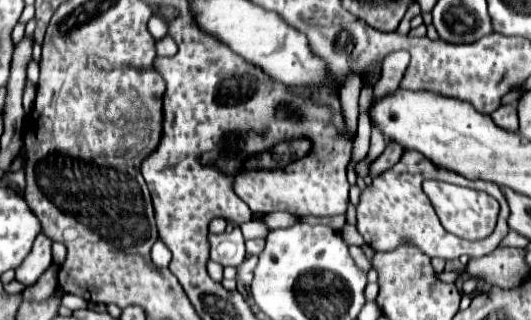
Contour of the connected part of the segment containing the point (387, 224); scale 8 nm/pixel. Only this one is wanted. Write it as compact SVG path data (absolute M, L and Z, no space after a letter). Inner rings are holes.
M405 149L401 159L391 169L387 169L381 177L373 179L373 185L361 193L361 201L357 207L357 229L363 235L365 243L369 247L373 247L375 251L393 251L395 247L409 243L409 245L417 247L419 251L423 251L427 257L459 259L461 255L483 257L483 255L491 253L509 231L507 217L509 217L509 207L507 207L507 201L505 201L499 185L487 183L483 179L463 179L463 175L455 175L455 173L447 171L445 167L435 167L435 163L431 163L431 159L427 159L425 155L419 155L419 151L407 151ZM427 179L445 181L445 183L453 183L453 185L471 187L477 191L491 193L491 197L495 197L501 205L495 231L487 239L481 239L481 241L465 241L461 237L447 233L443 229L431 201L427 199L427 195L421 187L423 181L427 181Z

